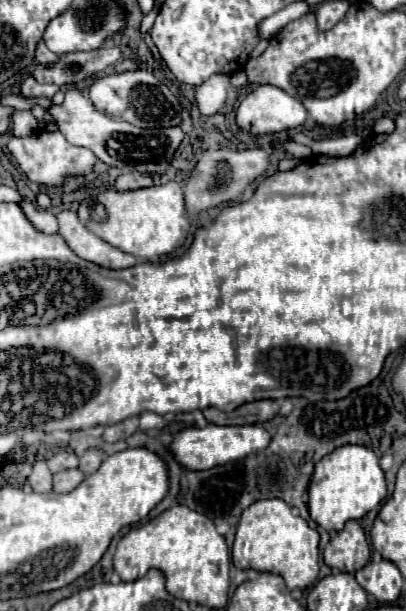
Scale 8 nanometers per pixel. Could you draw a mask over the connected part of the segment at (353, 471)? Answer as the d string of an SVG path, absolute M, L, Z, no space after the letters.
M344 445L344 449L328 453L328 457L322 457L316 463L308 497L312 521L326 531L340 531L346 521L362 519L386 497L386 481L378 465L378 457L372 449L364 449L362 445Z

